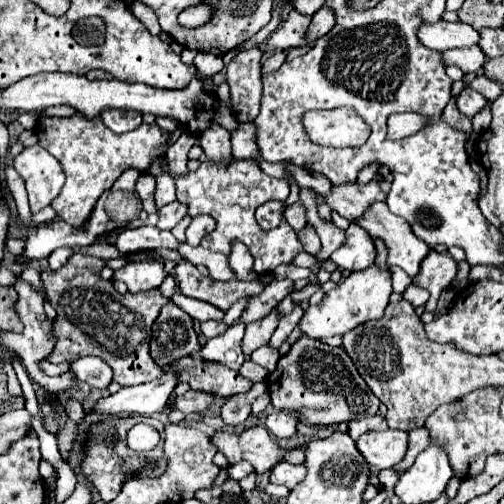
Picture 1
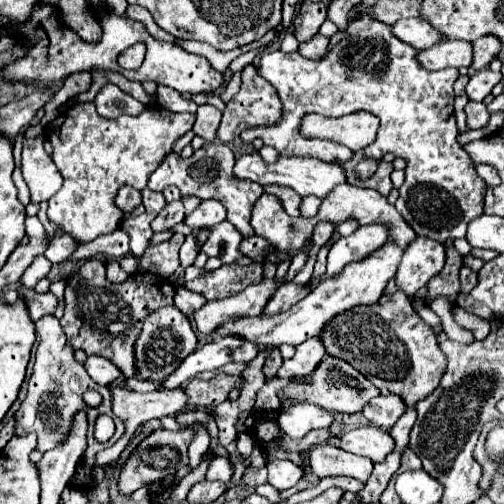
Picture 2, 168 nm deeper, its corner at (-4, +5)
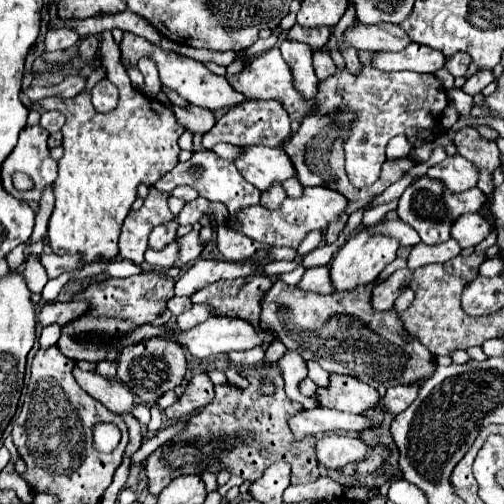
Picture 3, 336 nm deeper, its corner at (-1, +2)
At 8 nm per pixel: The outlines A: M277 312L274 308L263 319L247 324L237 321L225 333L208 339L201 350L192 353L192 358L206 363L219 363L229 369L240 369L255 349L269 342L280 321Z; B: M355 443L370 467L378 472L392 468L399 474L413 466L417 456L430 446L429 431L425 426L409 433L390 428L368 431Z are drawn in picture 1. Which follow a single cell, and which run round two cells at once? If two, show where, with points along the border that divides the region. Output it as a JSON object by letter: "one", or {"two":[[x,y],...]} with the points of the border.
{"A":{"two":[[246,324],[241,340],[241,350],[246,357]]},"B":{"two":[[408,433],[405,454],[392,468]]}}

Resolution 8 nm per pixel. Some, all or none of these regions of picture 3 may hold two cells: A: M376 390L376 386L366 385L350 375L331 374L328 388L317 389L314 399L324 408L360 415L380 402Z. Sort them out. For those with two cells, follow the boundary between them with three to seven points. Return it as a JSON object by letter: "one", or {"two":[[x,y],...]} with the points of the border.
{"A":"one"}

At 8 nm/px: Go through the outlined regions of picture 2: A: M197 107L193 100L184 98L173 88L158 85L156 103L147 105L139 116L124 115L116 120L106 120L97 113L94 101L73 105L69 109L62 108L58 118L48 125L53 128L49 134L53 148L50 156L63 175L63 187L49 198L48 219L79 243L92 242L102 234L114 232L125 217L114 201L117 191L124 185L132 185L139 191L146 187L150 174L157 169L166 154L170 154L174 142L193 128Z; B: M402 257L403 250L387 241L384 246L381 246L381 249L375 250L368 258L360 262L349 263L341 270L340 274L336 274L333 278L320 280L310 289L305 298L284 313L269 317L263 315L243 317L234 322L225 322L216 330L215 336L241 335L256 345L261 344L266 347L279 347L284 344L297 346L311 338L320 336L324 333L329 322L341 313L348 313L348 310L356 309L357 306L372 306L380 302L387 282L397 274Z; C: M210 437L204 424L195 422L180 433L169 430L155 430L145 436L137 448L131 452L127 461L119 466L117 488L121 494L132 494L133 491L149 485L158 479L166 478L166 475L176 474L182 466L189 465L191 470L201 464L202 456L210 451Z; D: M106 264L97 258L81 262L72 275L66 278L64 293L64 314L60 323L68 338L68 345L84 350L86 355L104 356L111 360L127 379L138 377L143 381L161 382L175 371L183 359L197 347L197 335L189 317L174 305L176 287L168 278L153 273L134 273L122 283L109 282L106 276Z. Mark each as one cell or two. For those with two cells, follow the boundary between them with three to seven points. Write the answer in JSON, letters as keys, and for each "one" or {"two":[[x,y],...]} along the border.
{"A":{"two":[[155,104],[172,111],[189,111],[195,114]]},"B":"one","C":{"two":[[188,429],[192,433],[191,441],[186,448],[189,464]]},"D":{"two":[[173,305],[164,305],[153,310],[143,321],[135,342],[135,361],[139,377]]}}

